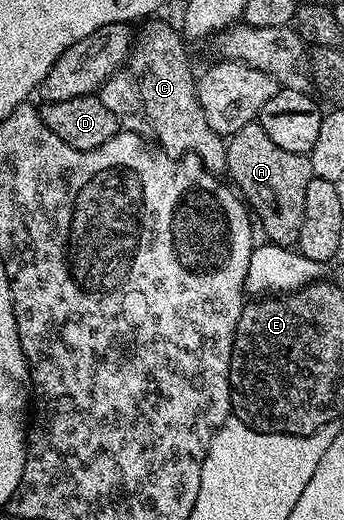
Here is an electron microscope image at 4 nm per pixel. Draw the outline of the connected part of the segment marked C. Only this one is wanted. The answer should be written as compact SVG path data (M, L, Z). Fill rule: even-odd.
M161 17L150 18L142 25L128 57L127 70L137 82L148 126L152 131L154 129L158 146L170 157L198 156L211 172L224 172L227 165L226 140L209 127L196 95L197 79L189 63L183 35L176 26L174 28Z

